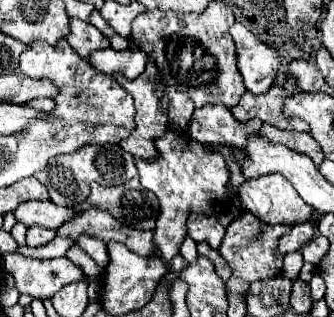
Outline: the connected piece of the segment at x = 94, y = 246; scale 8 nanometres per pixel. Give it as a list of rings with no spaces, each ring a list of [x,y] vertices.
[[[81,236],[81,238],[77,240],[77,244],[79,244],[99,266],[107,266],[107,260],[109,260],[109,256],[107,256],[107,246],[105,246],[101,240],[89,238],[89,236]]]

